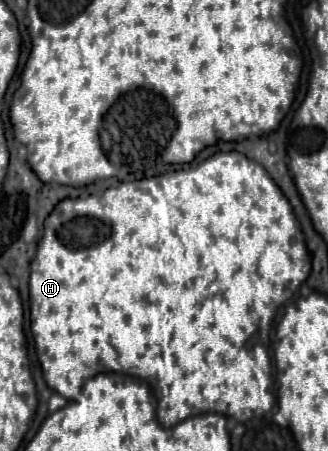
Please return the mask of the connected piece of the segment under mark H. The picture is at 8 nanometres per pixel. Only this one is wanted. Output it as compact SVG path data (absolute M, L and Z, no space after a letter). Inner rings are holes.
M217 151L212 157L184 164L179 170L167 171L160 177L132 182L110 178L83 188L87 190L80 197L64 199L48 215L44 221L44 237L38 243L36 257L30 265L30 321L46 383L68 401L74 401L74 397L82 393L82 381L94 377L94 373L116 371L140 377L150 383L158 397L158 421L164 429L172 429L184 419L202 413L220 413L236 417L242 423L254 417L264 417L274 407L272 363L268 353L272 321L312 271L312 253L306 247L300 223L270 173L242 153Z

